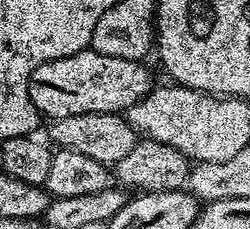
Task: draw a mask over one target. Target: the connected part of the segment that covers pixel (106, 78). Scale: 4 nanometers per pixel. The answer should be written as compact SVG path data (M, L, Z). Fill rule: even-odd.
M88 47L77 55L41 63L29 79L29 99L36 107L36 114L44 113L47 119L86 113L122 114L153 88L151 73L145 66L143 61L113 59L113 55L101 55Z

